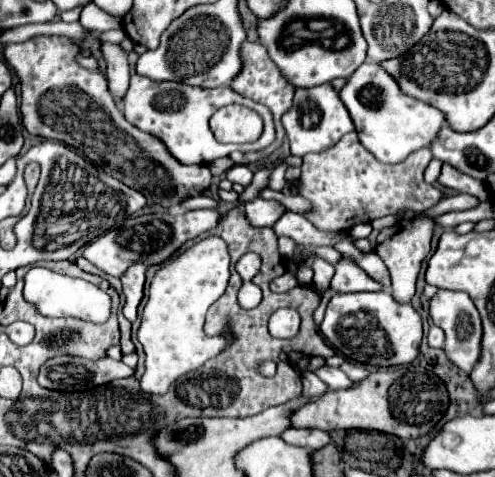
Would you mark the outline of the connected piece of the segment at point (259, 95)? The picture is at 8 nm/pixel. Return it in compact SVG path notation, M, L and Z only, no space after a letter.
M255 41L255 43L245 43L243 47L241 47L241 51L243 51L243 61L245 61L245 67L243 67L243 71L237 75L237 79L233 79L233 83L231 83L231 87L239 93L239 95L245 95L245 97L249 97L249 99L253 99L253 101L257 101L257 103L263 103L265 107L269 107L269 111L273 113L273 121L275 121L275 131L277 131L277 137L275 137L275 141L269 145L269 147L265 147L263 151L255 151L255 153L239 153L239 151L235 151L235 153L231 153L229 157L235 161L235 163L251 163L251 161L257 161L259 157L263 157L263 155L271 155L281 143L283 143L283 139L285 139L285 129L283 129L283 125L281 125L281 115L293 105L293 95L295 95L295 89L281 77L281 73L279 73L279 69L277 69L277 65L269 59L269 55L267 55L267 51L265 51L265 47L259 43L259 41Z

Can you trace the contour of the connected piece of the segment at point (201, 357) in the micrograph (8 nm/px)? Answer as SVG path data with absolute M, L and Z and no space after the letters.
M207 237L199 243L195 243L193 247L185 249L179 257L169 259L167 263L163 263L163 267L155 273L155 277L151 281L151 287L149 287L149 301L143 309L141 325L139 325L139 331L137 331L137 339L145 347L145 355L147 355L145 373L141 377L141 391L143 393L147 393L147 395L167 393L169 385L177 377L181 377L189 371L195 371L207 359L217 357L225 347L230 345L233 341L231 327L225 327L225 331L221 335L217 335L217 341L203 333L205 313L207 313L209 305L215 303L225 293L227 281L229 281L229 253L227 253L225 241L217 239L217 237Z

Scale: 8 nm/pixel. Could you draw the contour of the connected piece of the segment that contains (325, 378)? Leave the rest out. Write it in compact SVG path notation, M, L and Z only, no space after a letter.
M323 365L323 367L319 367L319 369L315 371L315 375L317 375L329 389L347 389L347 387L351 387L349 377L347 377L345 373L341 373L339 369L335 369L335 367Z

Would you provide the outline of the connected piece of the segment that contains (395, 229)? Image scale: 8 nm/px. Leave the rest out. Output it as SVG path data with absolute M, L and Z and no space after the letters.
M401 219L397 225L383 229L377 237L375 251L389 269L391 295L399 303L411 303L411 299L415 295L415 281L419 275L421 263L429 253L431 235L433 235L433 221L431 219Z

